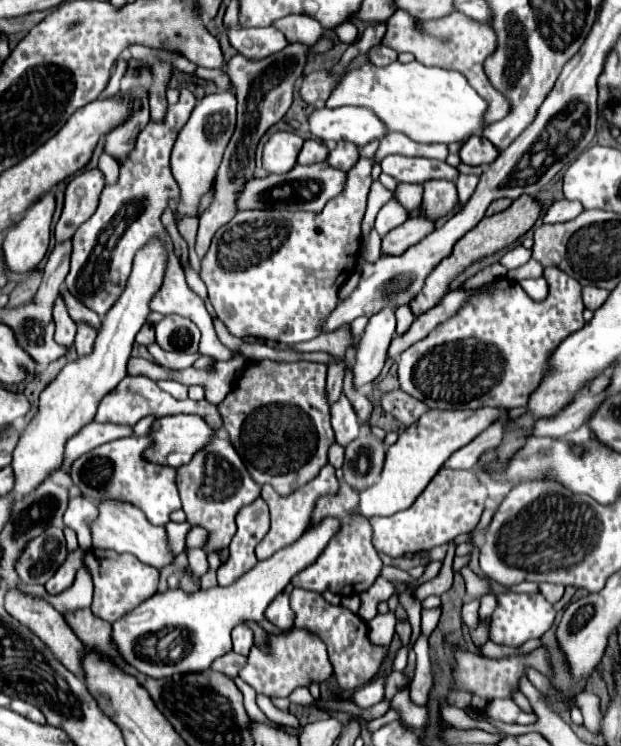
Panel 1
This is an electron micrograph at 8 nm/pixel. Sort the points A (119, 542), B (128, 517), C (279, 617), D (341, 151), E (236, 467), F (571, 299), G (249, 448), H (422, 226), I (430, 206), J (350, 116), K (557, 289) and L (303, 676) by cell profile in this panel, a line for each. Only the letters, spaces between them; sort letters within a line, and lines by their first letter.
A B
C
D
E
F K
G
H
I
J
L

